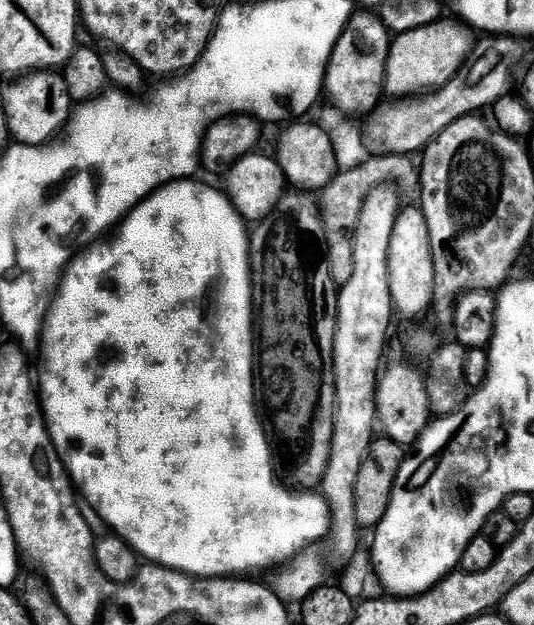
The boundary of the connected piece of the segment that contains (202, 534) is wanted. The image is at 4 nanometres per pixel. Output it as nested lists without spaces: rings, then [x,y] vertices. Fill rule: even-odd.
[[[181,180],[179,182],[169,182],[166,186],[149,194],[144,201],[137,204],[134,209],[119,223],[115,231],[116,238],[109,242],[101,241],[99,244],[92,244],[87,247],[88,250],[77,253],[72,261],[68,263],[51,299],[52,311],[49,309],[46,314],[46,321],[42,327],[42,343],[44,347],[40,350],[40,378],[38,374],[38,398],[42,403],[42,413],[44,424],[47,426],[48,435],[51,438],[53,449],[59,455],[60,462],[63,463],[67,477],[71,478],[75,489],[82,495],[83,501],[100,514],[105,527],[113,526],[115,533],[123,538],[141,559],[157,566],[167,567],[170,570],[181,574],[195,576],[200,580],[216,580],[221,576],[238,576],[242,570],[254,566],[262,566],[266,562],[276,560],[287,561],[295,557],[300,551],[305,549],[308,538],[320,538],[324,534],[324,524],[322,518],[326,516],[326,506],[313,500],[311,496],[300,496],[304,498],[291,498],[284,490],[279,490],[272,483],[272,462],[274,463],[274,450],[270,445],[270,439],[262,425],[261,415],[258,413],[258,386],[254,381],[254,370],[252,374],[252,358],[254,362],[254,306],[252,310],[252,274],[250,269],[250,234],[244,227],[246,222],[241,217],[239,211],[232,204],[232,199],[223,189],[215,190],[212,186],[203,186],[197,180]]]

